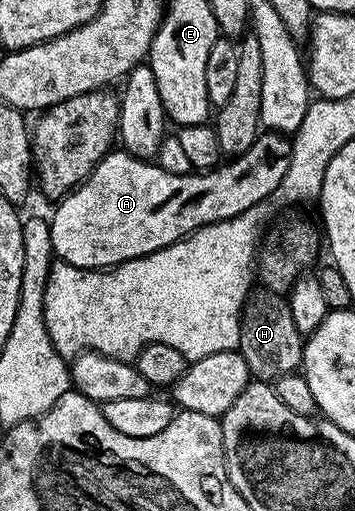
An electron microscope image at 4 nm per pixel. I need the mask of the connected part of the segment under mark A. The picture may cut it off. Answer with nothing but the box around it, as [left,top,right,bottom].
[49,131,291,268]

